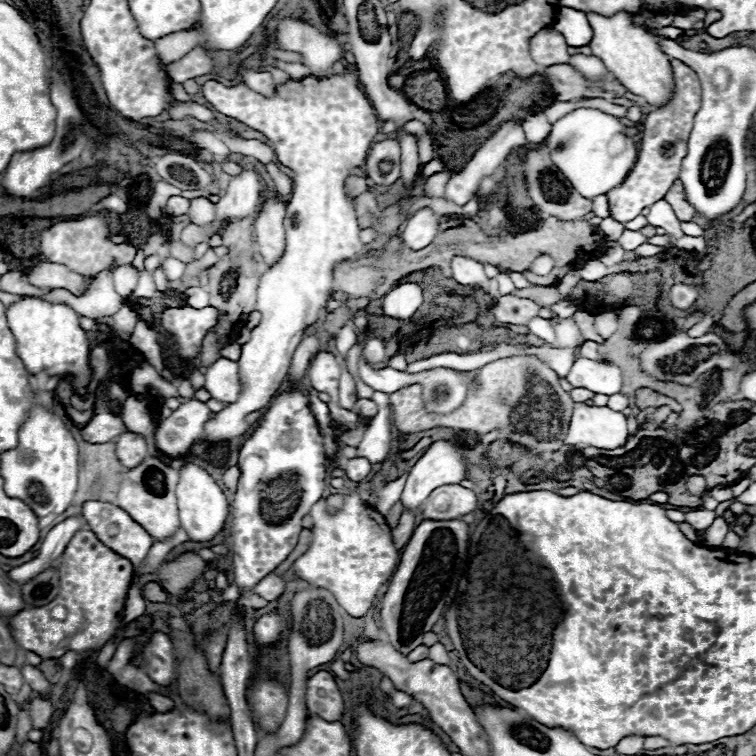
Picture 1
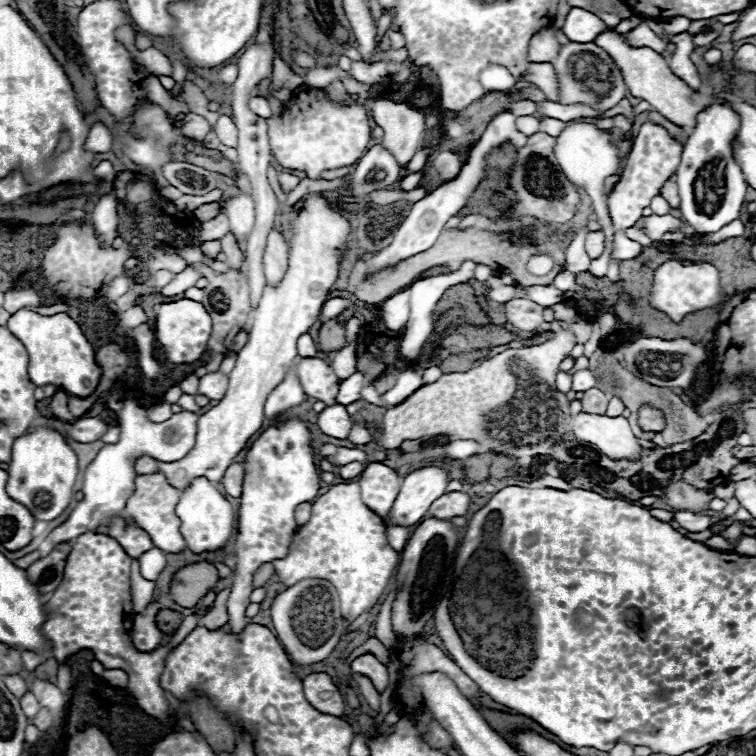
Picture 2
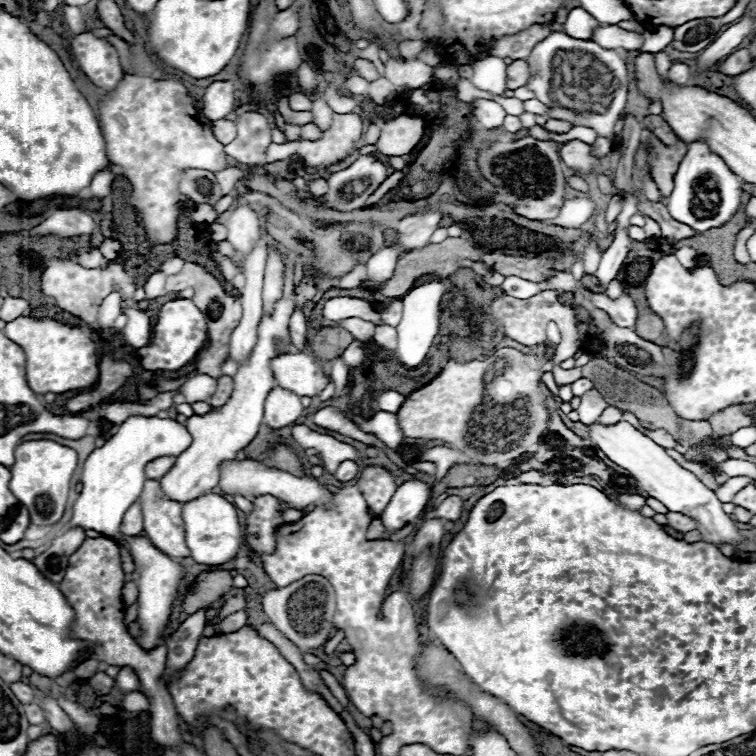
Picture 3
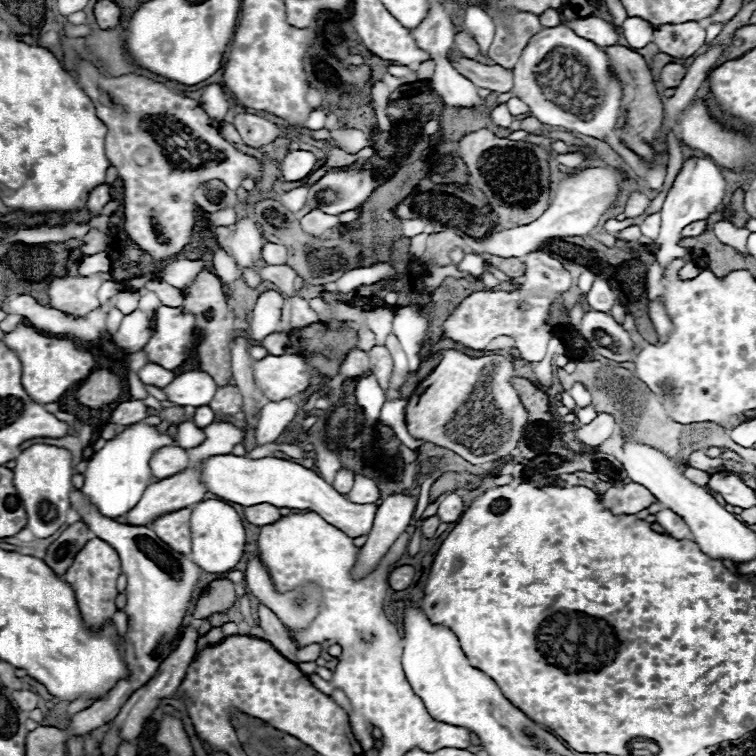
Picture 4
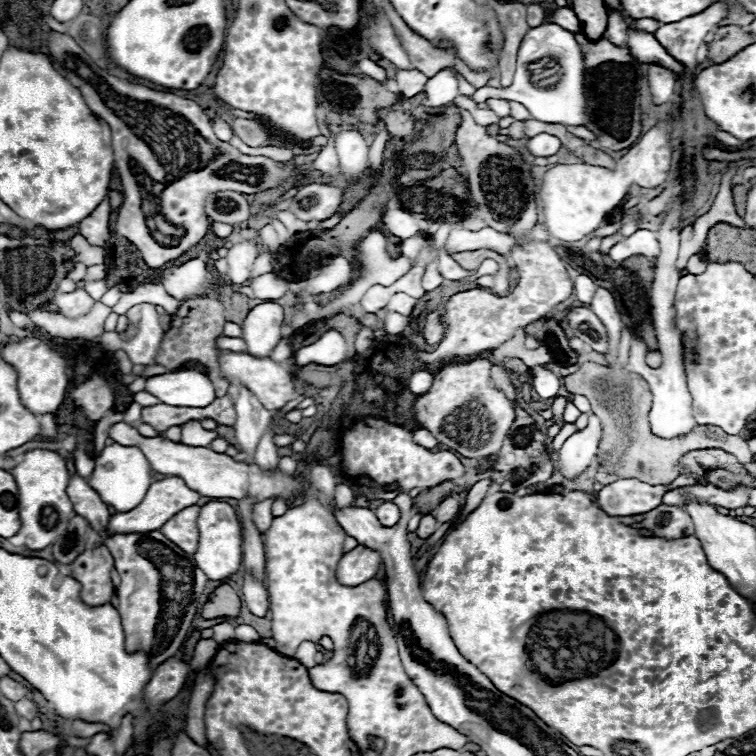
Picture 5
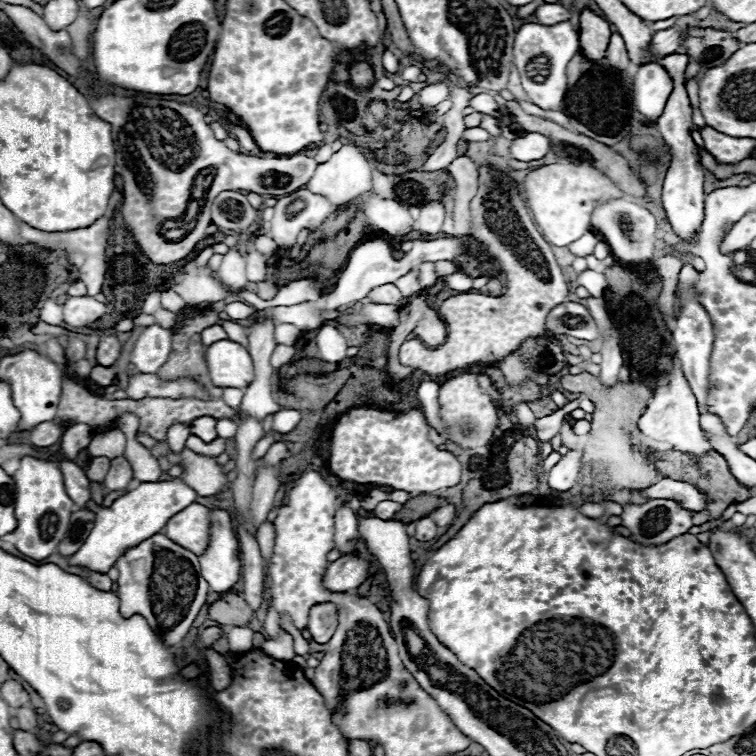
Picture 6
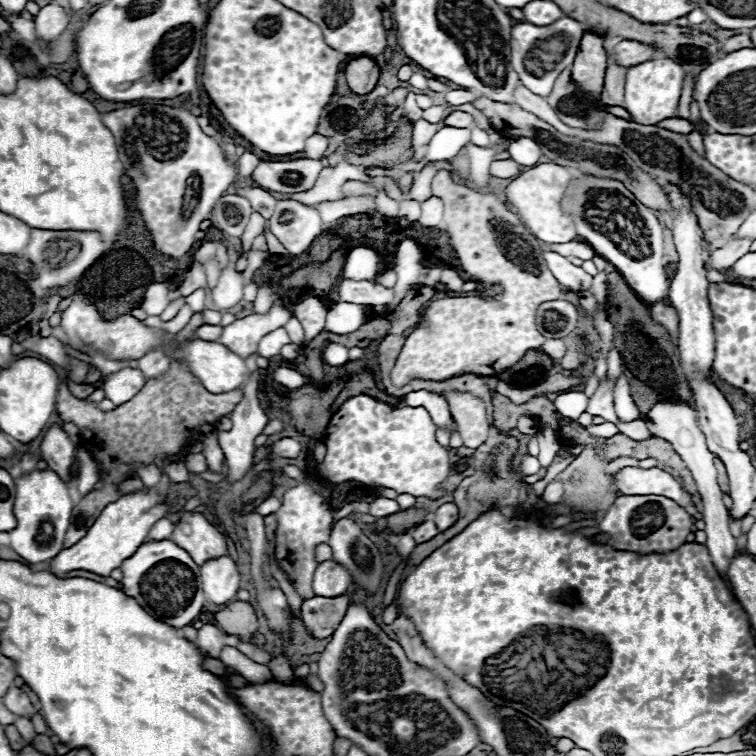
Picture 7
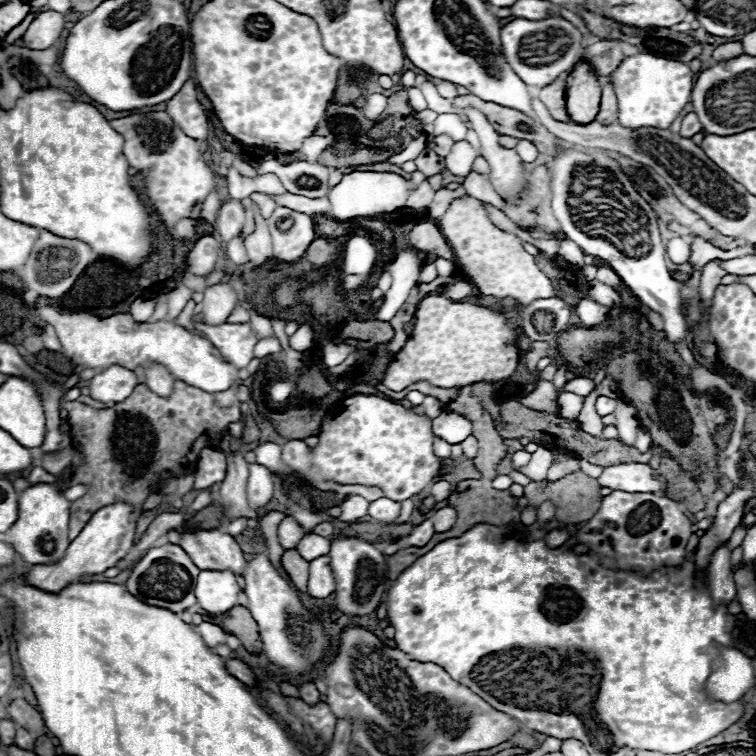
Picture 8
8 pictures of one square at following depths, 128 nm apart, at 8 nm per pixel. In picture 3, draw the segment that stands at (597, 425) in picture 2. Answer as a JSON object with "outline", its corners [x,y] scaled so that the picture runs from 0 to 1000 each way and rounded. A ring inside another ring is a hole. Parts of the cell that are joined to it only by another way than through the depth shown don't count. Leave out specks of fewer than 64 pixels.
{"outline":[[[788,558],[788,561],[780,561],[778,569],[780,569],[778,579],[810,611],[828,619],[857,656],[873,661],[886,677],[899,677],[905,683],[913,683],[921,690],[921,701],[929,706],[931,717],[939,717],[947,722],[952,720],[976,722],[984,714],[974,690],[955,675],[955,664],[947,659],[947,653],[939,646],[934,646],[913,622],[902,619],[889,603],[884,603],[876,590],[870,590],[857,577],[844,571],[836,561],[817,558],[810,563],[796,563]]]}

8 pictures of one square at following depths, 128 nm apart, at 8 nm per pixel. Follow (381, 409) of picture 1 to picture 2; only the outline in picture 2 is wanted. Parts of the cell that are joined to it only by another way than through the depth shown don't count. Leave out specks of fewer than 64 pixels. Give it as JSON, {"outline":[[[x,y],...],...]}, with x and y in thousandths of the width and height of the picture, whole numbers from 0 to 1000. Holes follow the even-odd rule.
{"outline":[[[447,590],[444,601],[437,603],[442,616],[455,616],[460,611],[484,611],[484,598],[475,593],[455,593]]]}

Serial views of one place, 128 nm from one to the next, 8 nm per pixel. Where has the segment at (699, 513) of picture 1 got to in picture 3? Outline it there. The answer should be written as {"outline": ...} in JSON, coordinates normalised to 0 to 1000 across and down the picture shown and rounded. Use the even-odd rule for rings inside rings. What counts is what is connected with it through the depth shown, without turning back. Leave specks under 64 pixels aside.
{"outline":[[[884,677],[884,696],[889,696],[897,704],[913,704],[921,698],[921,690],[915,690],[915,685],[905,683],[905,680],[894,680],[894,677]]]}

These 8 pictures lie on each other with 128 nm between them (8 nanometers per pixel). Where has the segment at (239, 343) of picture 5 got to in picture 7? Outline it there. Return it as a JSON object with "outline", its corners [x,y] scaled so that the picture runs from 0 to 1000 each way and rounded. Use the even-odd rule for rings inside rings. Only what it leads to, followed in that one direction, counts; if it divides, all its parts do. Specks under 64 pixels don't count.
{"outline":[[[267,429],[262,437],[259,437],[259,444],[267,447],[267,450],[286,450],[291,444],[291,431],[278,431],[278,429]]]}

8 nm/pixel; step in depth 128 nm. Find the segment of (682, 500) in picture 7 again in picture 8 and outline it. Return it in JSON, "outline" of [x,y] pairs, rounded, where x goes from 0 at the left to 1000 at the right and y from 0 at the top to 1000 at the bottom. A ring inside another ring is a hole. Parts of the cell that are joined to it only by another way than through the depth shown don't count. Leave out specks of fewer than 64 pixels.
{"outline":[[[831,611],[802,616],[791,640],[807,648],[831,648],[831,651],[878,651],[878,632],[870,630],[857,614]]]}

